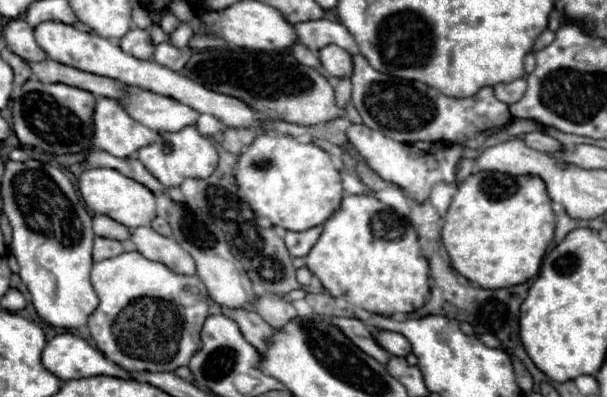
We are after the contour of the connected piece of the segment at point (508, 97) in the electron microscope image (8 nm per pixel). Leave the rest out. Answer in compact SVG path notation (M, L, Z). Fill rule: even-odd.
M516 79L516 81L510 81L510 83L500 83L494 87L494 93L500 101L512 105L516 103L524 93L526 93L526 79Z

